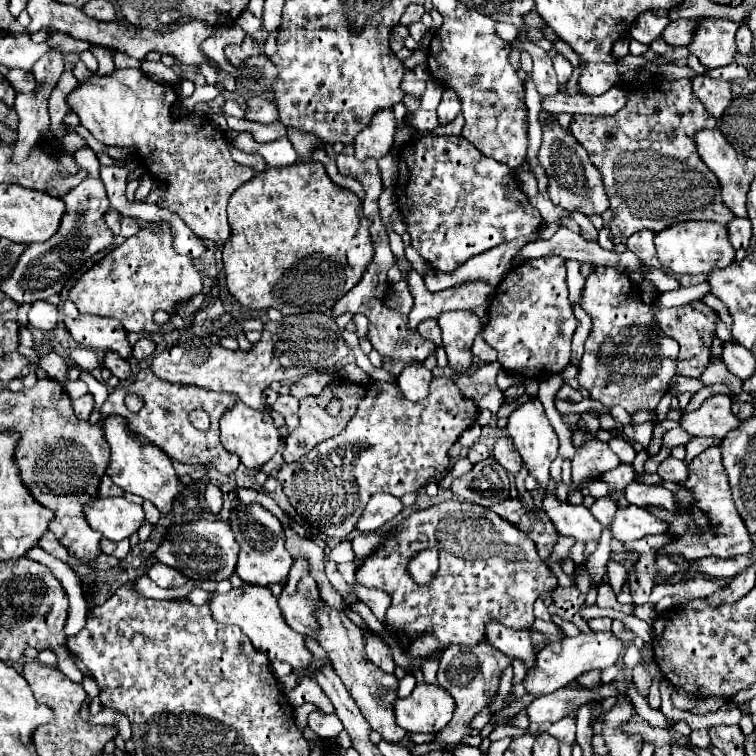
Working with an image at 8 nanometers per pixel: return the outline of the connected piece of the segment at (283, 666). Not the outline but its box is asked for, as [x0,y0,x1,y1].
[270,660,293,679]

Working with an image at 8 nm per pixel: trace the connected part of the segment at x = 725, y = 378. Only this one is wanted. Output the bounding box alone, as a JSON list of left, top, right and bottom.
[700,357,744,397]

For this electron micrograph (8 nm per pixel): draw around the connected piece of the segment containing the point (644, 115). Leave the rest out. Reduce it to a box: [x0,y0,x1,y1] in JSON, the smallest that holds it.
[570,79,734,237]

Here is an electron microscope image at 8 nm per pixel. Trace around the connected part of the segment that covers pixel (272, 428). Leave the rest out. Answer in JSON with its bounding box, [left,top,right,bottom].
[220,401,282,469]

